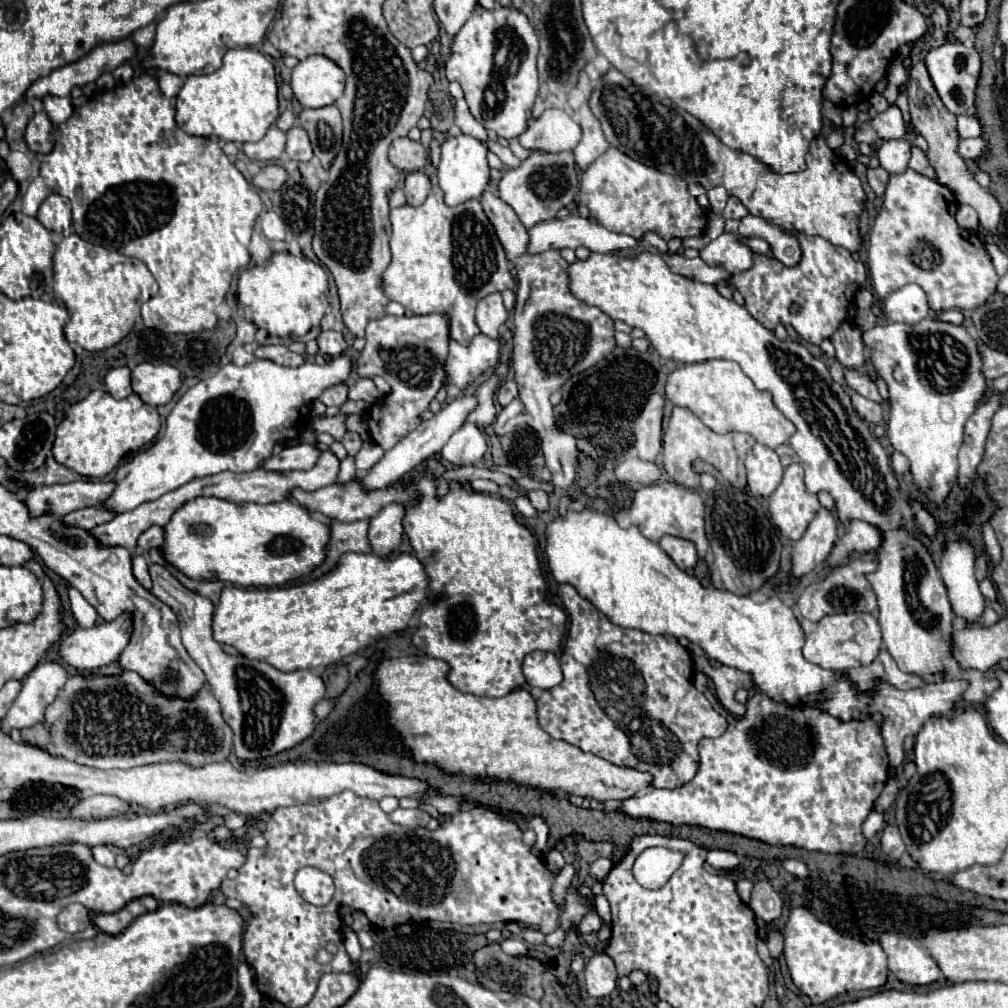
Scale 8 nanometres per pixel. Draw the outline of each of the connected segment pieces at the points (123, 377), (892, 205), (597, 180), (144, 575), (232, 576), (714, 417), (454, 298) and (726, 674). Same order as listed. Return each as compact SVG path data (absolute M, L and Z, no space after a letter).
M122 366L122 368L112 368L106 374L106 390L114 396L114 398L126 398L132 394L132 386L130 386L130 368Z
M906 170L902 174L890 176L890 184L884 194L884 204L876 216L870 234L868 234L868 272L872 286L880 298L886 298L890 292L902 288L904 284L918 284L928 296L928 306L934 312L944 312L952 308L974 310L982 306L994 292L1000 276L996 274L990 256L984 248L982 238L976 232L968 232L956 224L958 200L942 184L914 172Z
M610 146L594 164L582 174L580 202L588 206L590 216L596 218L606 230L628 234L642 240L646 232L656 232L660 238L688 238L700 236L706 226L704 210L696 198L690 196L686 182L672 174L662 174Z
M140 554L132 556L132 574L134 574L134 578L138 580L140 586L144 586L146 590L152 590L152 580L150 580L148 564L146 564L144 556L140 556Z
M200 496L200 498L194 498L190 502L186 502L180 510L174 512L172 520L164 526L164 556L166 560L176 566L180 572L184 572L188 578L194 578L194 580L222 580L222 582L232 582L232 584L238 584L238 586L282 586L286 582L292 582L296 578L302 578L306 574L310 574L314 568L318 568L324 560L326 560L326 544L330 540L330 526L314 520L308 510L304 506L300 506L298 502L292 502L292 500L282 500L282 502L272 502L272 504L234 504L234 502L226 502L226 500L220 500L220 498L214 498L214 496Z
M708 360L676 368L668 376L666 396L674 402L674 406L690 408L708 428L718 434L746 432L760 444L778 448L790 438L790 434L796 432L794 424L774 406L770 394L758 390L742 368L738 364L730 364L730 360Z
M438 184L432 186L428 198L420 206L398 206L390 210L392 236L390 250L392 262L384 272L384 292L390 300L400 302L406 308L406 314L432 314L442 312L450 316L450 336L458 342L470 342L480 330L474 322L474 308L478 300L490 292L502 292L504 288L514 288L514 278L510 274L510 262L506 252L494 232L494 226L486 218L478 200L464 202L462 206L450 208L444 204L444 196Z
M720 666L720 668L714 668L710 672L710 678L714 680L714 686L716 686L716 696L720 700L720 704L732 712L732 714L738 714L738 702L734 700L734 694L738 688L746 688L750 690L754 686L752 682L752 676L746 674L746 672L738 672L736 668L730 668L730 666Z

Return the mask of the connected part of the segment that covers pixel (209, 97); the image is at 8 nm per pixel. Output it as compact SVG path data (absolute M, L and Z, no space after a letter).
M232 48L224 54L222 66L212 74L188 76L180 94L176 96L176 124L190 136L216 136L224 142L256 142L260 140L270 124L278 118L278 84L272 62L254 48Z

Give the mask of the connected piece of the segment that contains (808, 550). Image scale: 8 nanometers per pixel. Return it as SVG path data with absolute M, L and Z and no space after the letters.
M820 508L816 518L810 522L806 534L792 548L792 578L802 578L804 574L814 572L826 556L830 554L838 538L838 522L832 510Z

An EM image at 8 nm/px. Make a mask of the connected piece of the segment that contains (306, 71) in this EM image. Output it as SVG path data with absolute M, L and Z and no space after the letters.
M310 56L292 70L292 90L304 108L334 104L344 92L346 76L336 62L326 56Z

